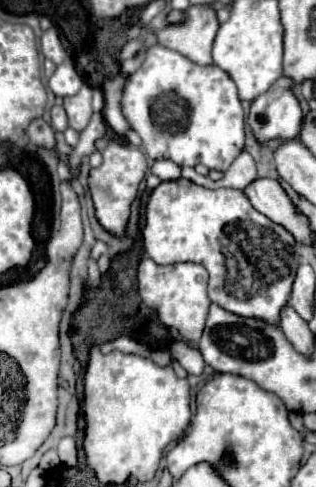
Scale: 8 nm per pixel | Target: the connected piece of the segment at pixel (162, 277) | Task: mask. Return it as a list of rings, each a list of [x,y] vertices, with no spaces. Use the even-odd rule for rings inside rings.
[[[143,257],[137,269],[139,297],[149,307],[155,309],[161,325],[177,329],[189,341],[199,341],[209,311],[207,297],[207,279],[209,273],[203,265],[197,263],[175,263],[175,265],[157,265],[149,257]]]

